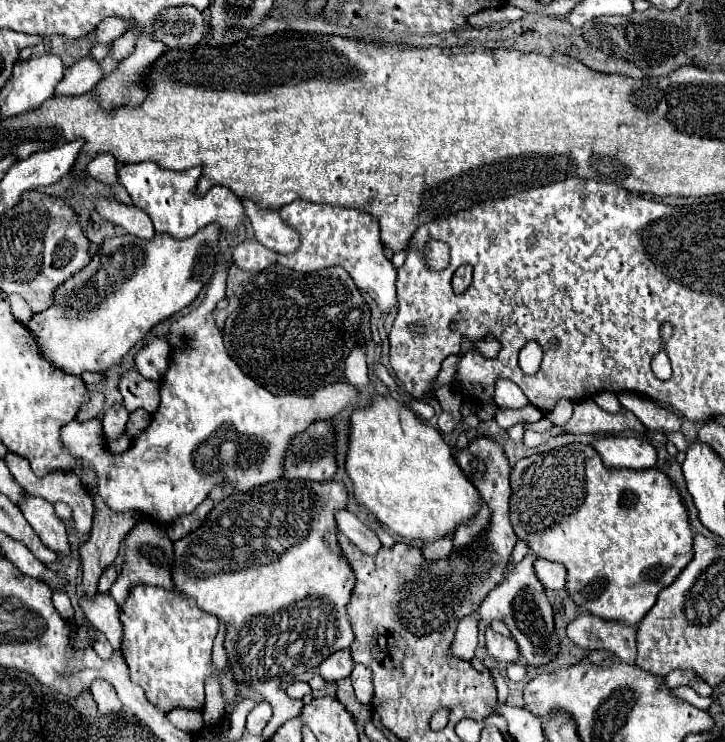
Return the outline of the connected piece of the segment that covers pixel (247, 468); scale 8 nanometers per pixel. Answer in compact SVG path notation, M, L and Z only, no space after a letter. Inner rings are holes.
M223 268L213 276L205 294L205 302L171 326L171 334L183 334L183 338L187 340L187 350L171 354L169 370L161 382L161 404L153 414L151 424L133 440L129 450L113 454L107 448L107 440L99 418L87 422L73 420L61 428L61 446L67 454L71 454L77 460L71 472L81 478L85 468L91 468L97 474L95 494L117 514L127 510L143 512L155 524L169 526L175 518L191 514L215 486L231 484L235 492L249 492L255 486L285 480L283 462L287 450L291 448L291 440L297 434L305 432L311 426L311 422L319 418L331 418L333 412L343 410L347 404L353 404L359 398L355 386L341 382L319 390L311 398L295 394L275 396L261 388L255 380L245 376L241 368L229 358L221 332L217 330L215 318L211 314L215 304L225 298L225 280L227 270Z

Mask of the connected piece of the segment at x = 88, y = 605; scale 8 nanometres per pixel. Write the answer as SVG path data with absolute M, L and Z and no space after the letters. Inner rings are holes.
M97 594L93 598L81 596L79 598L81 610L91 626L95 626L99 632L105 634L105 638L111 642L115 650L121 650L121 638L123 638L123 624L119 620L119 606L111 602L109 594Z

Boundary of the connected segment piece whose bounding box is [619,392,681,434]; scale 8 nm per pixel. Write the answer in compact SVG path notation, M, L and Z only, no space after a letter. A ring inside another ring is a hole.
M627 392L627 394L619 396L619 402L623 404L623 408L633 412L643 422L643 426L651 432L669 434L669 432L677 432L681 428L681 420L675 414L663 410L649 398Z

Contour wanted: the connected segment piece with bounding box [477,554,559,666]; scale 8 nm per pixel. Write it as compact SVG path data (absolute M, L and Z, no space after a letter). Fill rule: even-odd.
M533 554L525 556L525 560L519 562L515 566L515 570L509 572L507 578L495 590L491 590L491 594L479 606L477 618L481 622L485 622L487 626L493 620L505 622L507 628L511 630L511 634L515 636L515 640L519 644L519 652L525 658L527 666L541 666L541 664L547 664L555 658L555 654L559 650L559 640L553 630L551 604L547 602L545 590L533 572L533 560L535 560Z

